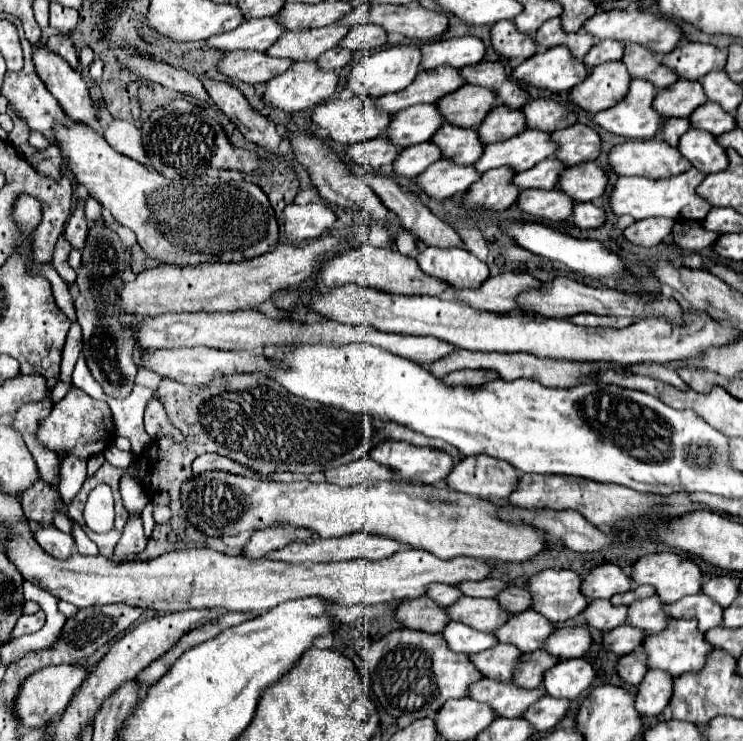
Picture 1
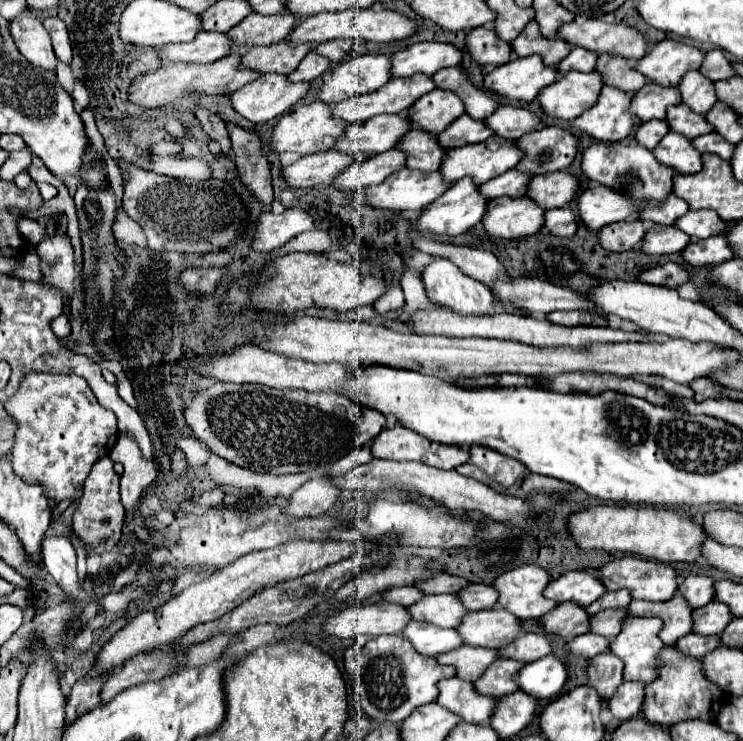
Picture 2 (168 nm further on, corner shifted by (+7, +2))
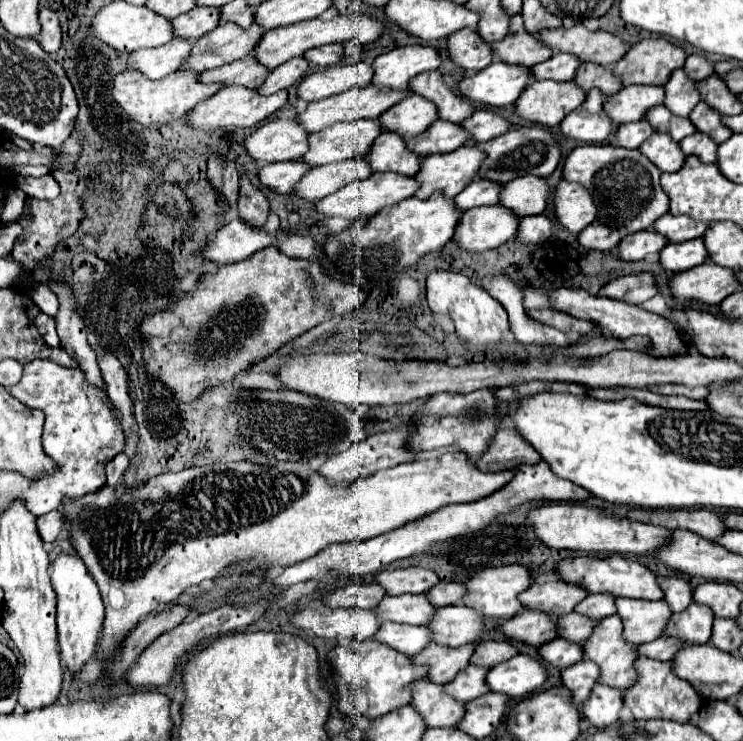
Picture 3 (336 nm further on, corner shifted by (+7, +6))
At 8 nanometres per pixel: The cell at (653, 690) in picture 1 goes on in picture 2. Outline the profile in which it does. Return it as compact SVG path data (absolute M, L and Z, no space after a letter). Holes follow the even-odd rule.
M622 683L616 689L614 697L610 697L608 709L616 719L626 721L626 719L638 715L642 695L644 695L644 685L640 685L640 683Z

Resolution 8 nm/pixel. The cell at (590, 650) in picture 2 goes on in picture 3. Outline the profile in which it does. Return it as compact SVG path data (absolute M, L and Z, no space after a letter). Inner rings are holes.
M560 637L542 645L538 649L538 653L546 663L550 663L558 669L566 669L584 659L584 647L580 643L572 643L568 639L560 639Z

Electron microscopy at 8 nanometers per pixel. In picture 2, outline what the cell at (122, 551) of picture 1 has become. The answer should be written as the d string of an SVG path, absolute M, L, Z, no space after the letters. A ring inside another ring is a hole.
M122 433L110 453L110 459L122 463L124 475L120 479L120 495L126 511L134 509L144 487L156 479L156 467L152 461L146 461L138 449L138 443L128 433Z

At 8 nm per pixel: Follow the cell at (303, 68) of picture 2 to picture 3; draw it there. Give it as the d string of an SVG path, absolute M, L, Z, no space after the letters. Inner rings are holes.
M294 57L280 67L272 69L270 77L264 81L264 85L258 89L262 95L272 95L280 89L288 89L294 83L298 83L310 69L310 63L304 57Z

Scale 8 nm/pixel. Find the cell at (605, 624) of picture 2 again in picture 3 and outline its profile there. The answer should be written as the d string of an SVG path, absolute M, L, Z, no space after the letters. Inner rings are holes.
M576 611L558 619L560 637L564 637L568 641L574 641L574 643L584 643L592 635L592 629L596 625L598 625L596 619L590 619L586 615L576 613Z

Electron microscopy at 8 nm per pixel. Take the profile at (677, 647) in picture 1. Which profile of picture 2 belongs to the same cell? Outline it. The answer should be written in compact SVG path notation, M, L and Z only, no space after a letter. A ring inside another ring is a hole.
M626 617L622 621L622 631L610 641L610 653L614 653L624 663L624 681L652 683L658 669L658 653L664 647L658 639L662 621Z

